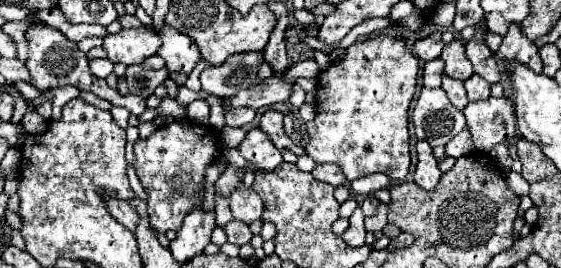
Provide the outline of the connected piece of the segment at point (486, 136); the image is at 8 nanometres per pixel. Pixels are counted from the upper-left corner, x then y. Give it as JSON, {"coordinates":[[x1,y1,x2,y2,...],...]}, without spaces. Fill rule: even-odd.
{"coordinates":[[490,97,486,101,468,103,464,115,478,151,490,153,498,143,512,145,516,141,516,115,510,99]]}

